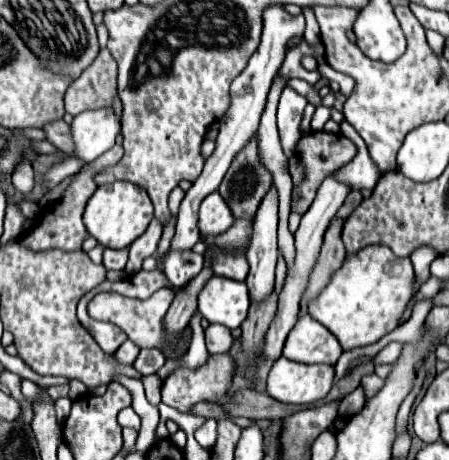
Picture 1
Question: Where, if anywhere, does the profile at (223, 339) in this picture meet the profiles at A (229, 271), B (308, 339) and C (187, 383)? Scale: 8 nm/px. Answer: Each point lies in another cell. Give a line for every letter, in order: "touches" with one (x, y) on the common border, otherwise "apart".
A: apart
B: apart
C: touches (218, 353)

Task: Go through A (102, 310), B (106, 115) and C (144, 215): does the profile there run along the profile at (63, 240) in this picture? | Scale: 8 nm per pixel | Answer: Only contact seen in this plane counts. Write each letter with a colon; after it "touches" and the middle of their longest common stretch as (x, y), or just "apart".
A: apart
B: touches (100, 155)
C: touches (84, 210)

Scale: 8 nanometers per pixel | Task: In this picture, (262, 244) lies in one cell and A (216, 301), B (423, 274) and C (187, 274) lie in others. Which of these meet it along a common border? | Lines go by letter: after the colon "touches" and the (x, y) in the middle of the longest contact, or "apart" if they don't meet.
A: touches (248, 291)
B: apart
C: apart

